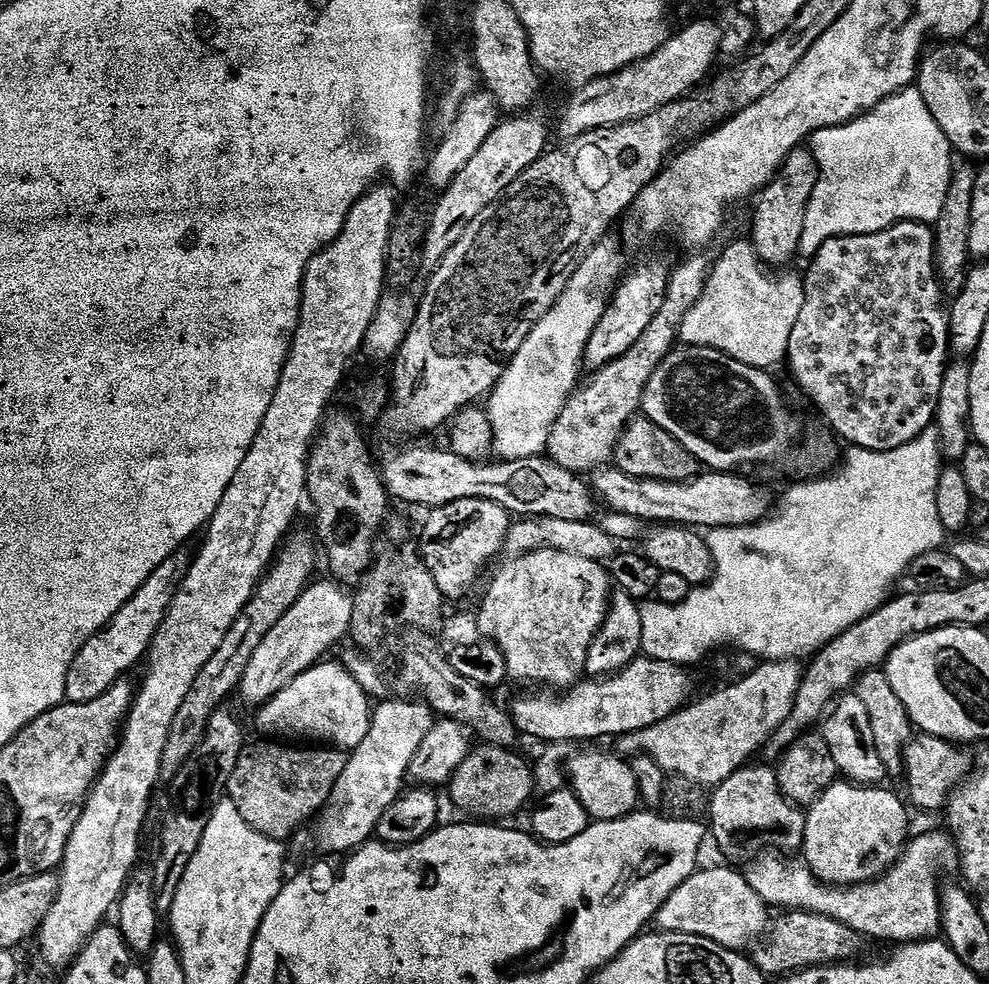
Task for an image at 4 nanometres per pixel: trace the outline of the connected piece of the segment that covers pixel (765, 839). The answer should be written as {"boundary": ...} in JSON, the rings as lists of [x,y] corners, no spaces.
{"boundary":[[[752,767],[739,768],[737,772],[730,774],[730,778],[726,778],[726,782],[717,784],[711,793],[706,813],[707,819],[712,819],[712,828],[710,824],[711,839],[712,836],[716,839],[716,844],[720,847],[721,854],[728,859],[725,861],[731,862],[736,866],[744,866],[749,862],[755,861],[763,853],[760,852],[763,848],[769,848],[772,851],[769,853],[772,854],[784,854],[780,852],[799,853],[803,849],[804,835],[806,834],[807,815],[782,794],[782,790],[776,781],[775,771],[771,767]]]}

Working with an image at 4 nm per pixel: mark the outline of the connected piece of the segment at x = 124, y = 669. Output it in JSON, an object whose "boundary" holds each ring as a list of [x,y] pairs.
{"boundary":[[[181,550],[175,552],[170,558],[166,558],[166,562],[162,562],[162,566],[158,566],[158,570],[154,570],[154,574],[146,578],[138,594],[134,594],[134,598],[130,598],[130,602],[126,602],[122,610],[118,610],[115,618],[94,638],[90,638],[86,646],[82,646],[66,678],[64,698],[67,703],[89,704],[102,698],[102,694],[106,694],[110,686],[117,684],[121,678],[127,677],[128,671],[139,660],[141,663],[147,657],[148,649],[152,647],[152,640],[156,637],[156,631],[160,629],[162,622],[168,616],[168,607],[172,605],[176,589],[179,588],[180,581],[188,570],[190,556],[186,553],[187,551]]]}

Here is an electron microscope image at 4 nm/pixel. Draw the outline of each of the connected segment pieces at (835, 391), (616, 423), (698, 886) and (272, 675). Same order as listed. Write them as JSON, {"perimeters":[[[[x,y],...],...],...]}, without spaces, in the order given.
{"perimeters":[[[[905,222],[874,234],[839,236],[823,244],[818,254],[811,257],[809,264],[812,265],[809,266],[808,273],[803,273],[802,276],[804,301],[802,312],[798,314],[798,322],[794,322],[794,331],[790,334],[786,368],[792,371],[792,376],[796,379],[797,386],[804,391],[805,398],[824,415],[825,422],[845,440],[845,445],[875,452],[889,452],[898,450],[898,446],[906,446],[933,423],[938,406],[938,394],[942,394],[944,371],[950,365],[949,309],[946,307],[946,300],[936,275],[933,229],[927,224]]],[[[704,254],[689,256],[692,256],[689,260],[671,269],[662,310],[658,310],[650,326],[646,326],[646,331],[638,337],[638,342],[634,342],[634,346],[630,346],[622,358],[599,369],[593,375],[596,377],[588,385],[585,383],[573,392],[568,400],[558,422],[552,427],[546,449],[552,463],[558,467],[575,474],[592,474],[603,469],[615,457],[616,443],[622,438],[624,429],[641,411],[644,391],[654,370],[658,370],[658,366],[677,347],[682,318],[686,318],[694,302],[702,298],[702,290],[708,281],[710,260]]],[[[732,866],[724,867],[728,868],[701,867],[693,872],[690,879],[682,882],[682,886],[670,894],[670,898],[654,917],[659,931],[706,938],[733,950],[751,949],[754,942],[769,931],[770,908],[749,886],[748,877],[743,871]]],[[[313,582],[282,614],[282,622],[262,638],[258,650],[254,650],[254,658],[250,658],[250,666],[246,666],[246,674],[242,674],[238,696],[248,704],[259,706],[274,694],[278,694],[294,678],[298,678],[306,670],[315,668],[325,659],[324,656],[340,639],[345,639],[352,621],[352,596],[340,584],[327,582],[319,584]]]]}

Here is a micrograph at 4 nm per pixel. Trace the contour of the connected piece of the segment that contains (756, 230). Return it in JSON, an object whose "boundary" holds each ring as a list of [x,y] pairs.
{"boundary":[[[801,146],[793,150],[783,166],[771,181],[759,193],[758,202],[752,218],[752,237],[750,242],[761,263],[767,267],[785,267],[799,253],[802,230],[806,226],[806,210],[810,206],[810,198],[814,186],[820,180],[820,171],[816,160],[807,147]]]}

